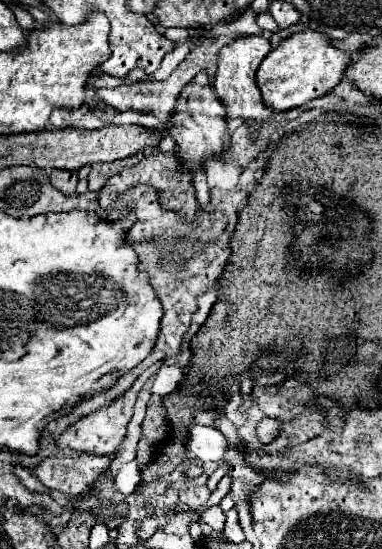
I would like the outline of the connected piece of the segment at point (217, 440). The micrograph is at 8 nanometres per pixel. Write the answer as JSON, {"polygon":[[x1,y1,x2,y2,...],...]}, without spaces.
{"polygon":[[194,425,190,427,190,441,186,443,186,447,190,459,220,463,226,457,230,443,216,427]]}

